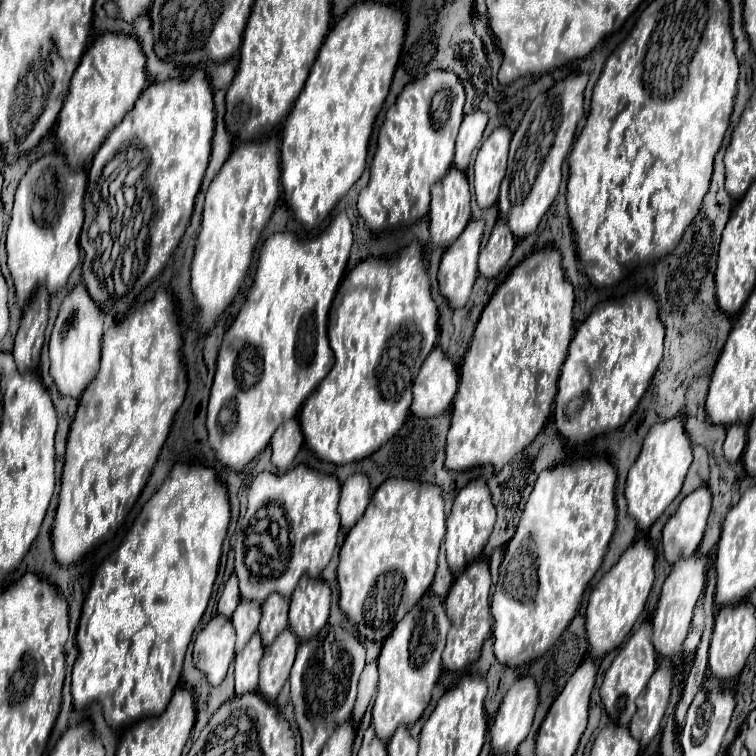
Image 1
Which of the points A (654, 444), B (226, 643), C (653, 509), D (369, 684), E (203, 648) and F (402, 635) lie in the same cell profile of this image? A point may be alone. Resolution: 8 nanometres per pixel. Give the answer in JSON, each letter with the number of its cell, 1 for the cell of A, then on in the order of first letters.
{"A":1,"B":2,"C":1,"D":3,"E":2,"F":4}

